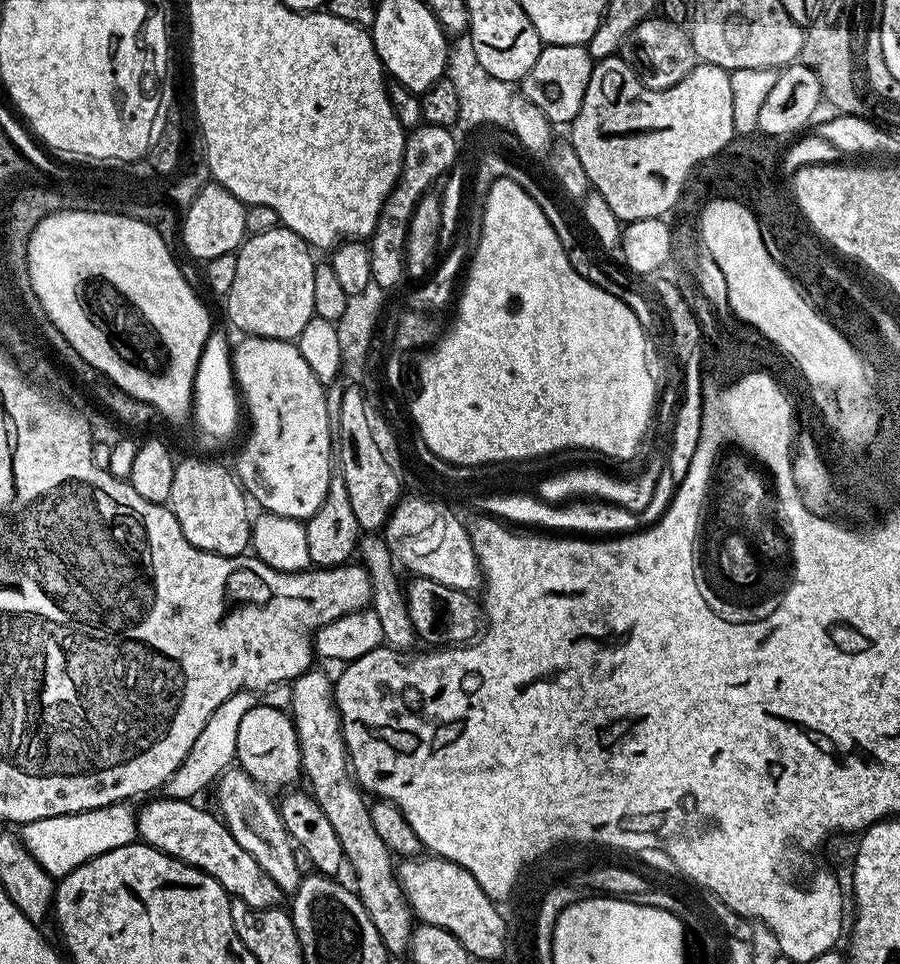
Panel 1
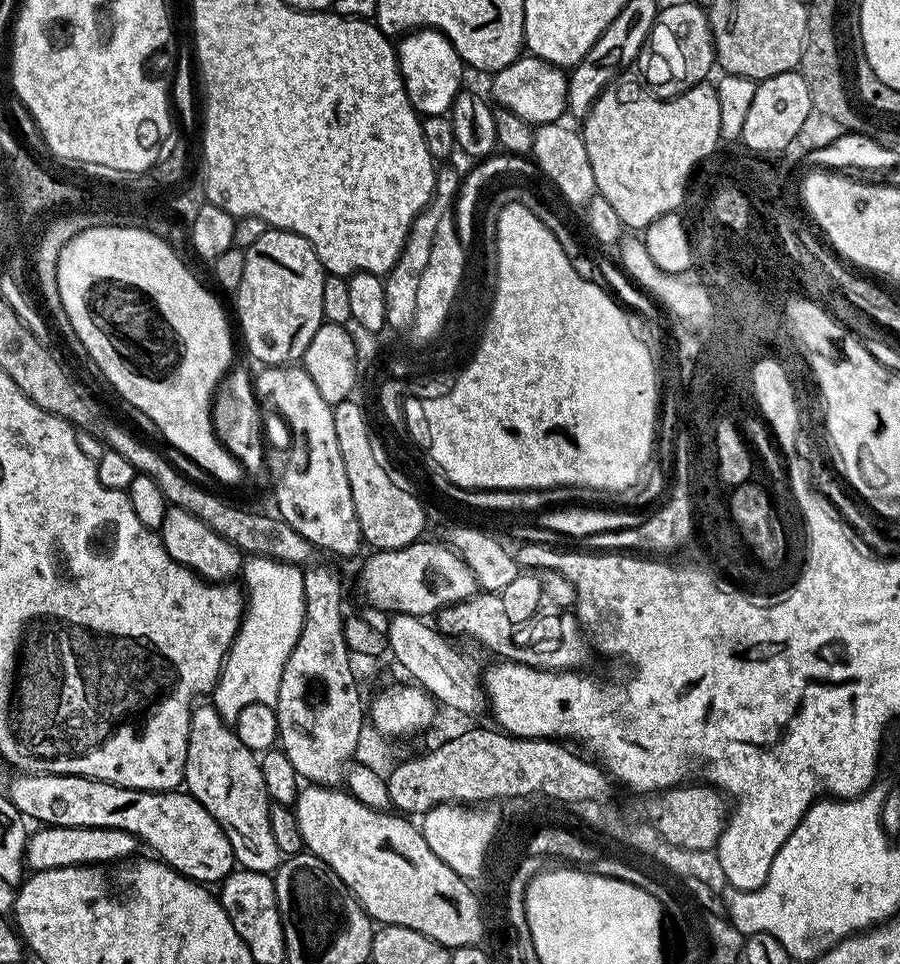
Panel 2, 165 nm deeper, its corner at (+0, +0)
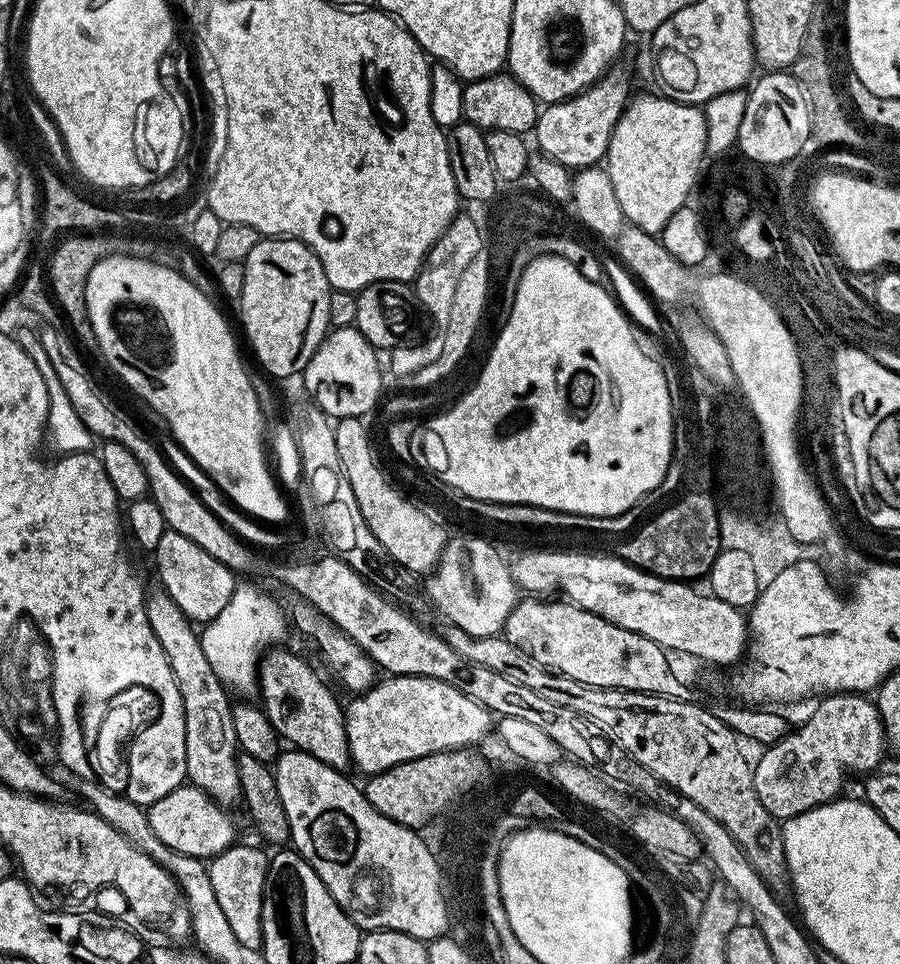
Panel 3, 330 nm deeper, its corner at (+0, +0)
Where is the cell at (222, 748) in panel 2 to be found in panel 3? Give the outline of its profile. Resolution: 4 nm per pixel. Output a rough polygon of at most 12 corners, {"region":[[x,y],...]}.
{"region":[[156,586],[146,618],[170,662],[187,779],[241,799],[229,693],[200,632]]}

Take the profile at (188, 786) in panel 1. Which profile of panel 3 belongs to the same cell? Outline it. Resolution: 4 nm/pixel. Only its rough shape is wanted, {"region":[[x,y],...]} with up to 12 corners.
{"region":[[241,583],[200,632],[214,674],[241,697],[290,620]]}

